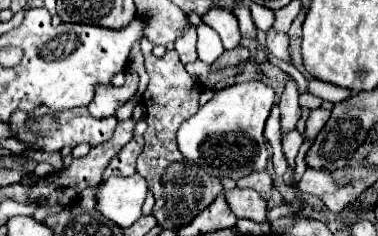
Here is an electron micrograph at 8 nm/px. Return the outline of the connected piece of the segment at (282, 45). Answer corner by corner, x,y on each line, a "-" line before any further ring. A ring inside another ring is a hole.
274,28
268,30
266,34
266,46
270,48
270,52
282,60
288,60
290,52
288,52
288,34
284,32
276,32

